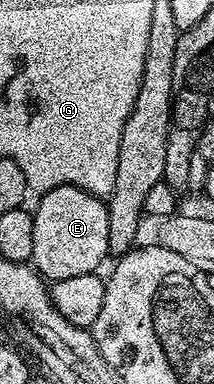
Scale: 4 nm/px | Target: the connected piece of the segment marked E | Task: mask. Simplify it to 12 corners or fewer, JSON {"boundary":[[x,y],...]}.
{"boundary":[[74,185],[32,211],[35,270],[81,277],[109,258],[108,205]]}

